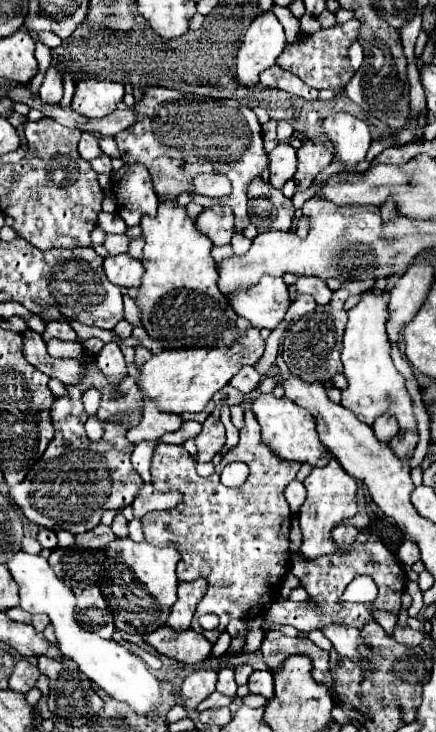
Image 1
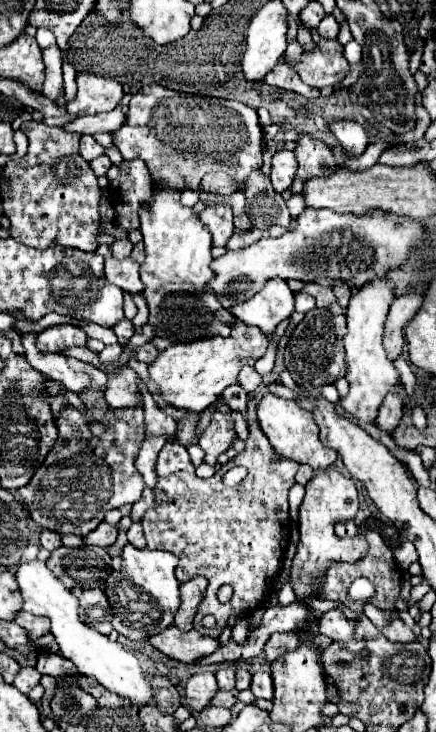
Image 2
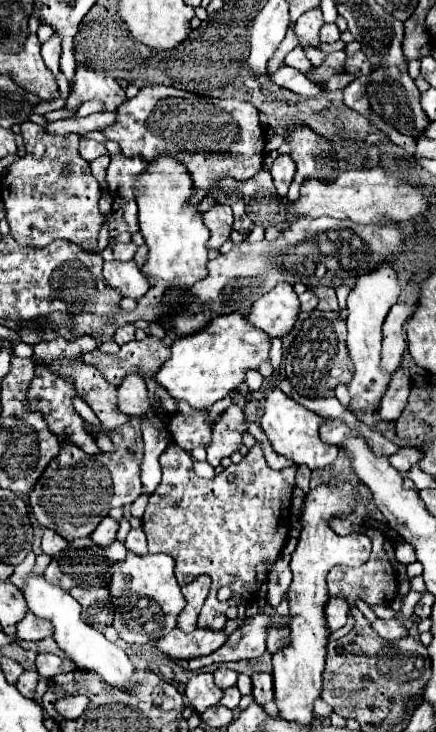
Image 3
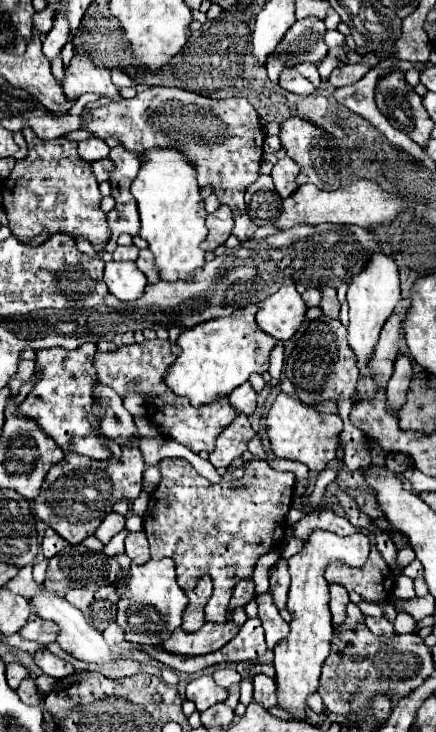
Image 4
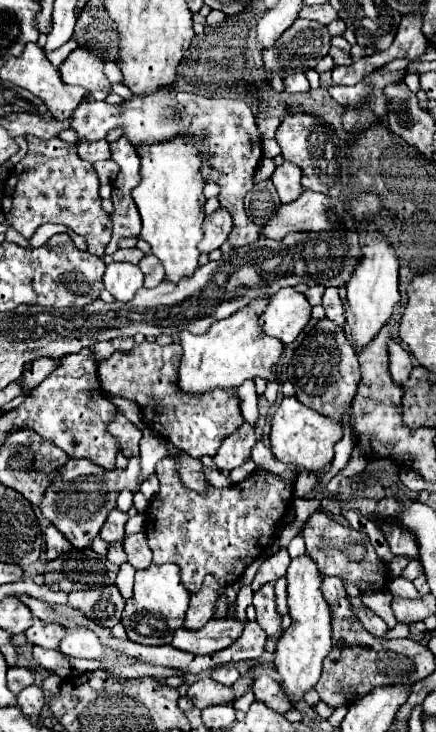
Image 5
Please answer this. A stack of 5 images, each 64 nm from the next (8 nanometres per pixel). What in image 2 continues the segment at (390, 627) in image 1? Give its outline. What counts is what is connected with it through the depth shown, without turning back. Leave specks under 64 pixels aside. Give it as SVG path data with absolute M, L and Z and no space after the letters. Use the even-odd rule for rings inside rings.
M366 602L363 607L364 615L367 616L378 628L390 624L394 618L399 617L398 611L394 611L390 614L385 614L384 611L376 608L373 604Z

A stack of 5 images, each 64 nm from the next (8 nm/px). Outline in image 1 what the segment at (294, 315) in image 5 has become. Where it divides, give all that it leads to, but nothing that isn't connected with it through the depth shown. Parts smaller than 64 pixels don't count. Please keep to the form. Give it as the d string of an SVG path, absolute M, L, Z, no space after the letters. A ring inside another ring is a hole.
M264 276L256 288L248 288L248 292L238 292L230 300L234 312L260 330L274 330L284 320L290 304L292 302L284 280L272 276Z

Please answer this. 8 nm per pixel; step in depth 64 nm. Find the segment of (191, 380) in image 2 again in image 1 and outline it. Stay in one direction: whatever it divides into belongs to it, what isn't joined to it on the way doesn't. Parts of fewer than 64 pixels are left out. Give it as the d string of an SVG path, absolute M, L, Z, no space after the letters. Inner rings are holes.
M248 328L246 334L240 336L232 346L218 344L214 348L162 350L144 364L140 372L140 388L148 392L152 402L162 412L202 412L212 396L224 388L236 376L236 372L240 372L242 366L256 364L262 354L264 340L256 328Z

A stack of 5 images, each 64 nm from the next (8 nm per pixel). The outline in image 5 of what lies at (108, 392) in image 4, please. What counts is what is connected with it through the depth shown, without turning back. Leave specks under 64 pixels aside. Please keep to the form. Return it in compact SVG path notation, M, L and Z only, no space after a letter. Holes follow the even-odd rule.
M118 412L118 418L116 418L114 424L110 426L110 432L112 432L112 436L116 436L116 440L120 442L122 454L124 454L126 458L140 454L138 446L140 446L140 440L142 440L142 432L140 432L132 422L128 422L128 418L126 418L122 412Z

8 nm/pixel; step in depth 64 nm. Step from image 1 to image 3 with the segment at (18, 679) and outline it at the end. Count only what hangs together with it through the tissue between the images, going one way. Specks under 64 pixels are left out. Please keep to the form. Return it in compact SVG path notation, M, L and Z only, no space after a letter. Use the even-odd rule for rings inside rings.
M24 672L16 684L18 692L24 696L24 698L34 698L34 690L36 690L36 684L38 684L38 672Z

